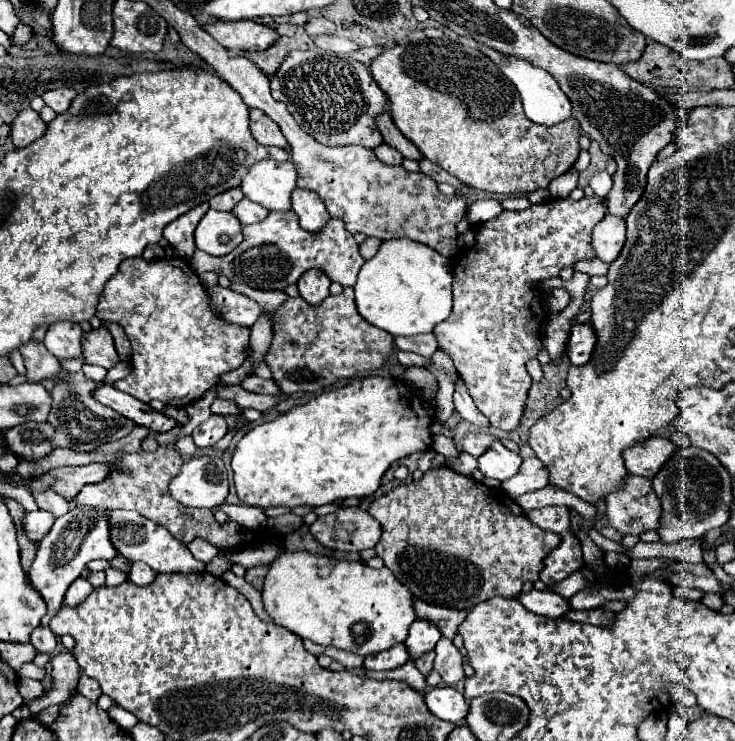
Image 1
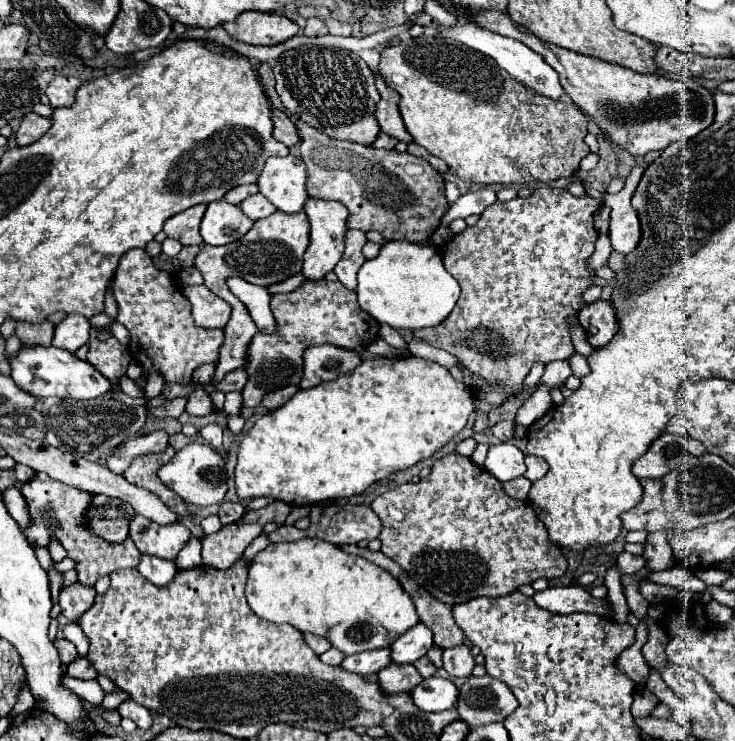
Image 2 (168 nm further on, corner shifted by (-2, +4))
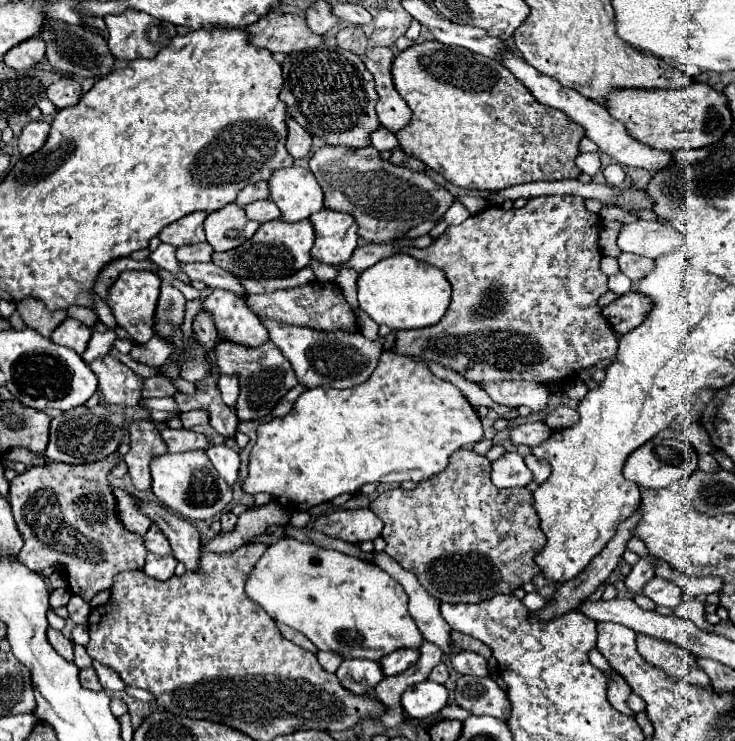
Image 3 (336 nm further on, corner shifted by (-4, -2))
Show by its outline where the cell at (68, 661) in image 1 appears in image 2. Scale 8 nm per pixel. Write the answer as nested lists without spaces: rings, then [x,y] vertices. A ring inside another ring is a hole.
[[[60,638],[60,640],[54,640],[54,644],[56,644],[56,648],[58,648],[58,652],[60,652],[60,658],[62,658],[62,662],[64,662],[64,664],[72,662],[72,660],[78,656],[76,646],[74,646],[70,640]]]

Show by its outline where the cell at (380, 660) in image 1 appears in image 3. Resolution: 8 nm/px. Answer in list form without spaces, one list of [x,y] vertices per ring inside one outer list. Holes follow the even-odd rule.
[[[344,660],[336,670],[336,676],[346,690],[366,694],[384,678],[384,672],[380,664],[372,660]]]

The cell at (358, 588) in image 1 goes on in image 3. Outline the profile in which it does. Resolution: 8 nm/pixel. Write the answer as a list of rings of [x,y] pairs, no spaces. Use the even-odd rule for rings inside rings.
[[[282,538],[268,546],[248,576],[246,596],[256,602],[272,620],[302,632],[318,646],[318,650],[332,650],[342,658],[380,660],[398,648],[420,648],[424,640],[410,618],[408,594],[388,572],[372,562],[364,562],[360,558],[352,558],[314,544],[304,544],[294,538]]]

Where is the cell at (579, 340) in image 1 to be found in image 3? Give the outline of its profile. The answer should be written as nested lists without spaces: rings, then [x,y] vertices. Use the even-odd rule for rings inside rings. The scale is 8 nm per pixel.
[[[628,292],[618,296],[610,306],[602,310],[602,316],[612,324],[616,336],[624,336],[626,332],[634,330],[642,324],[648,312],[648,298],[640,296],[638,292]]]

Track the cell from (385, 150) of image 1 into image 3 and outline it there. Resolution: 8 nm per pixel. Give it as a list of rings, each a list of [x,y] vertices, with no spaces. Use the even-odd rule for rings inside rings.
[[[378,128],[376,132],[372,132],[372,146],[378,150],[378,152],[382,152],[382,150],[394,150],[394,148],[398,148],[398,140],[396,140],[396,136],[392,134],[392,132],[388,132],[386,128]]]

